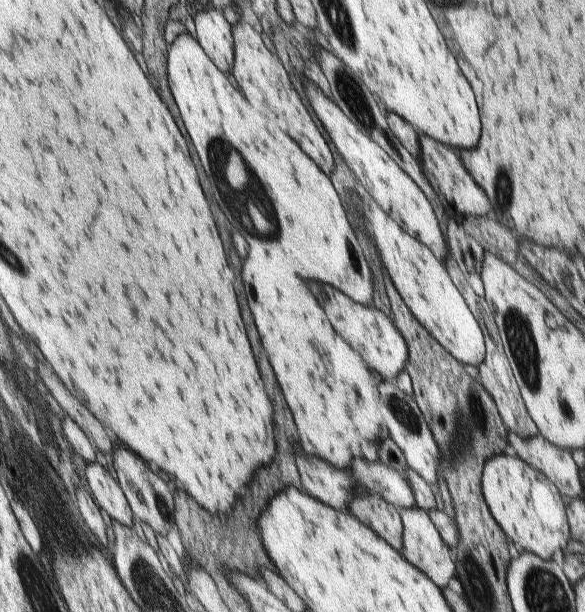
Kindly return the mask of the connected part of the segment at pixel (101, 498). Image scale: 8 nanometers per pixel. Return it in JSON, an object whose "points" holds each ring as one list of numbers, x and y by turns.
{"points":[[98,462,88,463,87,481,96,502,108,512,110,517,122,521,128,527,134,527,135,512,111,468,106,469]]}

